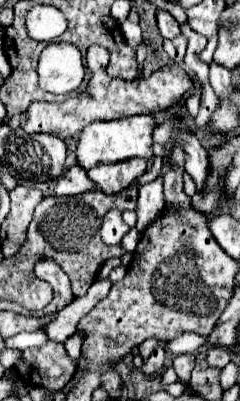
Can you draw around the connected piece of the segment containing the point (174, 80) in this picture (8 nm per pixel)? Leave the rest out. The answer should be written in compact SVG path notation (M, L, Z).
M90 46L86 53L86 67L92 72L90 84L84 92L80 92L74 98L68 98L64 102L32 102L26 110L26 120L22 122L22 130L28 134L34 132L48 132L56 134L60 138L76 138L82 128L94 120L116 120L122 116L134 116L134 114L156 114L162 110L172 108L180 98L192 90L194 82L180 66L162 66L150 76L140 76L138 80L120 80L110 78L106 74L110 54L102 46Z

